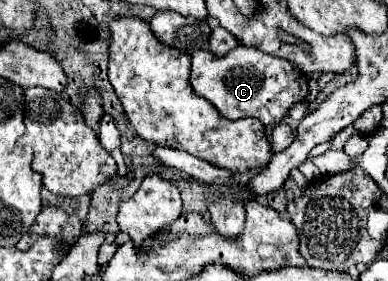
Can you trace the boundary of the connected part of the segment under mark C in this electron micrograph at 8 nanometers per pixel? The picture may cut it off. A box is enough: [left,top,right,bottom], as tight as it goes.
[189,46,307,126]

